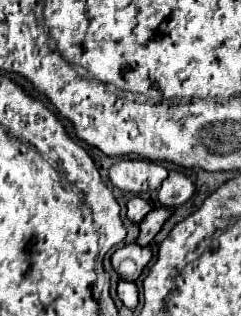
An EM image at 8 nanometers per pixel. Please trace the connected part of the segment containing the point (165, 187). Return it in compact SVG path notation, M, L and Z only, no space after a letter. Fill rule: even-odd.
M169 171L167 179L163 181L161 189L157 191L157 199L165 207L179 207L191 199L193 191L195 191L195 183L189 175L181 173L181 171Z

